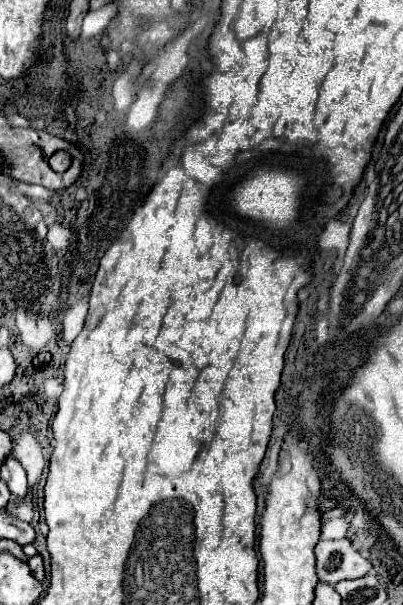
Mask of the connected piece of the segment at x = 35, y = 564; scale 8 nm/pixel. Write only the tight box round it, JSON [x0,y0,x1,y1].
[27,554,45,580]

